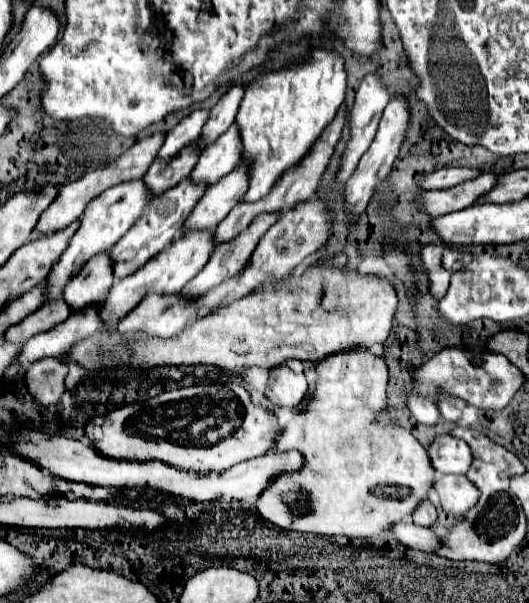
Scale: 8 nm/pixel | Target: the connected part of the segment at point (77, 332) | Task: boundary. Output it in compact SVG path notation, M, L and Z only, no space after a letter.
M98 307L80 311L78 315L70 315L66 321L58 323L58 327L52 327L50 331L26 341L16 361L32 363L42 357L64 359L70 355L70 349L74 345L98 331L102 331L102 323L98 323Z

